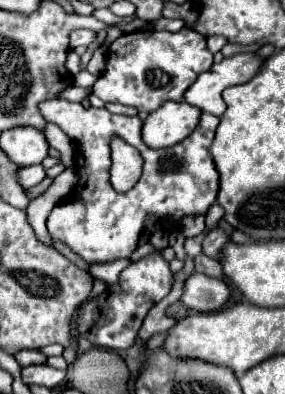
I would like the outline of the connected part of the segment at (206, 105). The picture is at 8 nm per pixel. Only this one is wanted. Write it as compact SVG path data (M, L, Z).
M238 53L236 57L222 59L212 71L198 75L194 85L188 87L188 93L184 93L184 101L198 107L202 113L220 117L226 111L222 91L226 87L250 81L260 65L262 59L258 59L254 53Z

